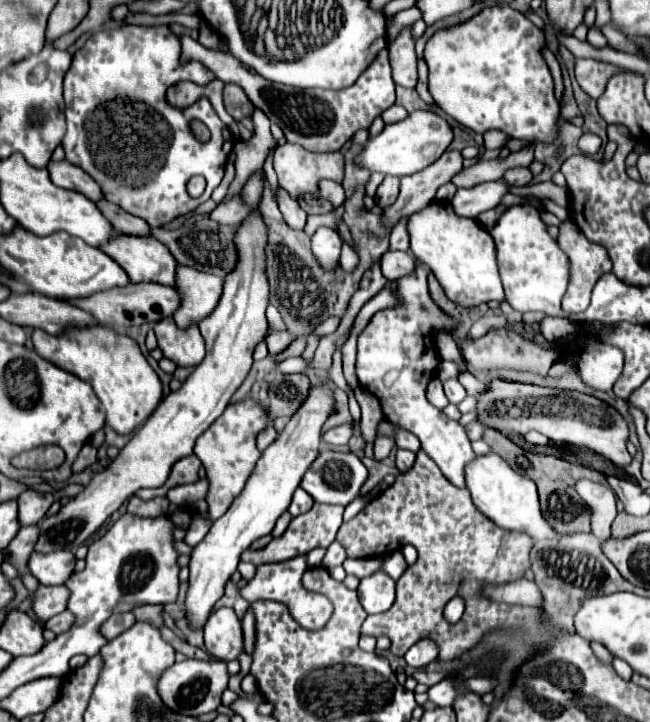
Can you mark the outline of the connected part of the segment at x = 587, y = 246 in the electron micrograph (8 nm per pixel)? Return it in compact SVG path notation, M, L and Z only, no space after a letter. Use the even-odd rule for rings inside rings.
M564 221L560 225L560 235L558 235L558 245L562 247L562 251L566 253L568 257L568 263L570 263L570 281L568 281L568 289L566 289L566 295L562 299L562 307L564 311L568 313L580 313L584 311L588 305L590 305L590 295L592 295L592 289L594 289L594 283L608 271L612 271L612 263L610 263L610 257L606 253L604 247L600 245L594 245L590 243L582 233L580 229L576 229L574 223L570 221Z

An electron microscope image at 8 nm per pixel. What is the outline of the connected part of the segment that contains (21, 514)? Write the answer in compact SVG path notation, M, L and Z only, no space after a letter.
M24 491L16 501L18 501L18 523L22 527L28 527L28 525L36 525L48 511L48 507L56 501L56 499L62 499L62 491L50 495L50 493L44 493L40 495L38 491Z

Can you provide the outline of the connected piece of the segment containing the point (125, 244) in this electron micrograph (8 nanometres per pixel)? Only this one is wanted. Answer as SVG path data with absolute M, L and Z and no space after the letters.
M118 233L114 243L106 243L102 249L112 257L130 277L132 283L152 281L160 285L174 285L176 259L170 251L154 237L134 237Z

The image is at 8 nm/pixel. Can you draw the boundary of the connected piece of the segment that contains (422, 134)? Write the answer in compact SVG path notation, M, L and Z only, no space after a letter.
M428 109L412 111L404 121L386 125L378 137L370 139L364 145L364 151L358 155L358 163L362 167L368 167L370 171L380 171L386 175L396 175L396 177L414 175L426 169L430 163L434 163L448 149L452 137L454 137L452 127L446 123L446 119L442 119L434 111Z

